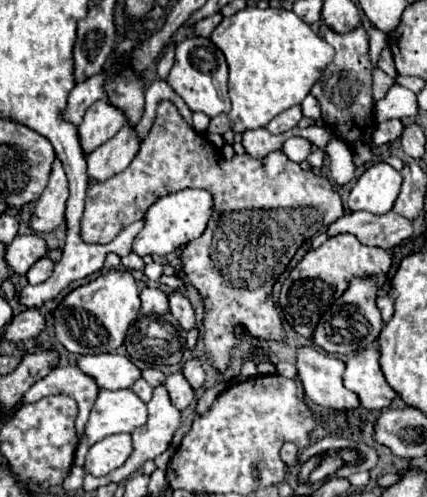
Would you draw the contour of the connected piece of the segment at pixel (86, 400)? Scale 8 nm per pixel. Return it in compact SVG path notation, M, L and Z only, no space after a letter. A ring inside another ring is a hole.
M66 366L66 368L56 368L48 376L44 376L42 380L38 380L24 394L22 402L16 408L20 408L26 402L38 402L40 398L46 398L52 394L66 394L66 396L74 398L78 404L80 420L78 420L76 432L82 438L84 424L88 420L90 408L92 408L98 392L100 392L100 388L98 388L98 384L94 384L92 376L86 376L86 372L82 372L78 366Z

